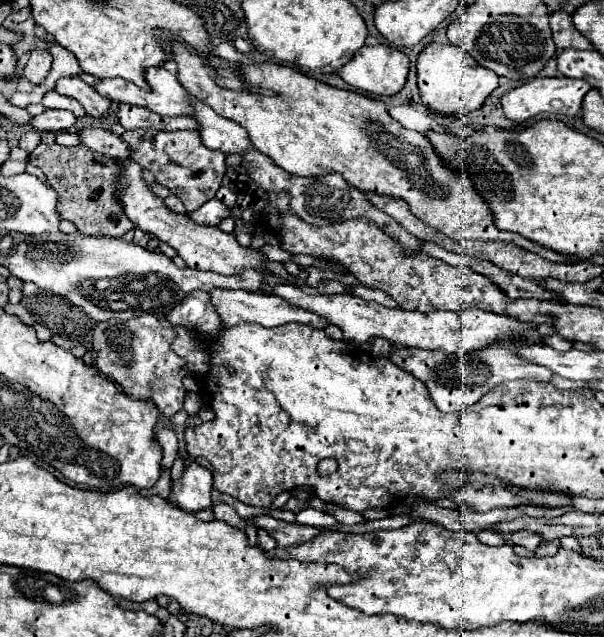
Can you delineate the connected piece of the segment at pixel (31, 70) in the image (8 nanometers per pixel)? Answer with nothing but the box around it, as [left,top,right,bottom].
[23,47,53,85]

